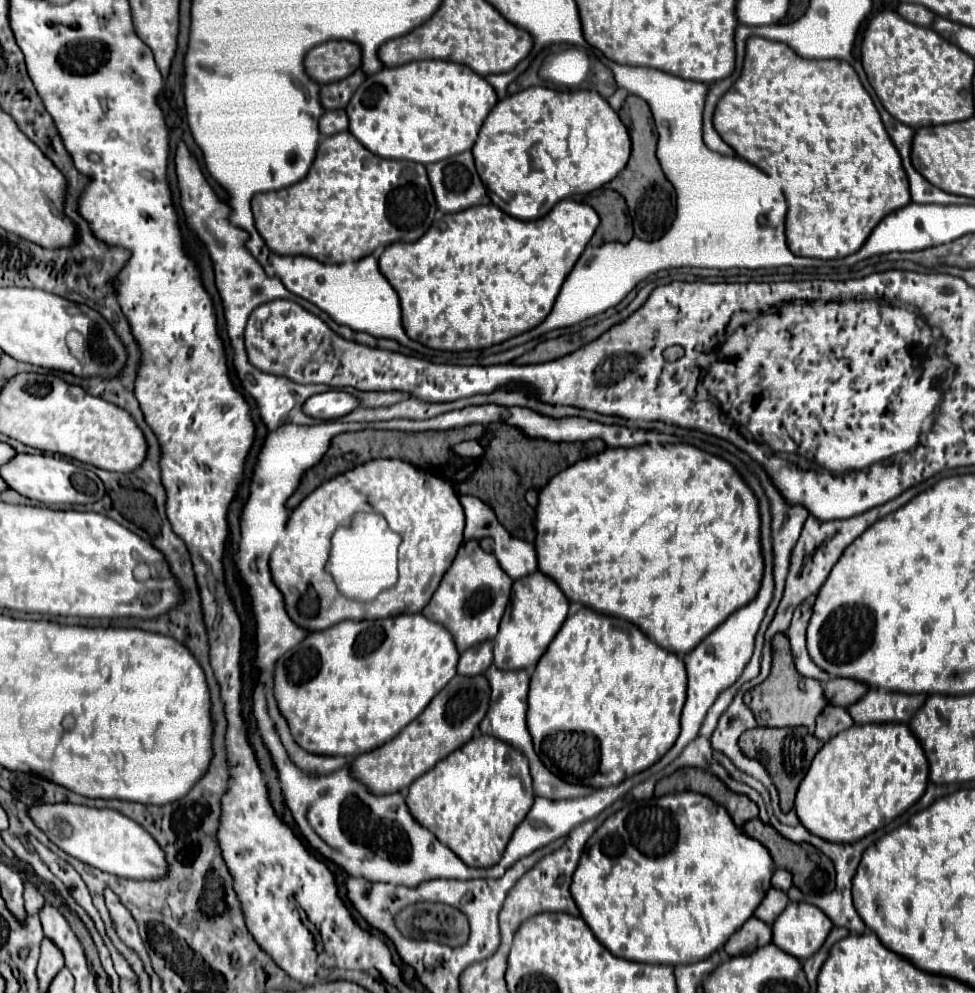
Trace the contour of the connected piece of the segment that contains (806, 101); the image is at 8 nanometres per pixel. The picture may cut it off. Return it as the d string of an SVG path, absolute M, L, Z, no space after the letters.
M747 39L743 73L717 103L713 123L735 153L773 177L787 199L787 245L799 257L843 259L861 249L877 223L911 203L901 157L855 69L841 59L803 59L785 43Z

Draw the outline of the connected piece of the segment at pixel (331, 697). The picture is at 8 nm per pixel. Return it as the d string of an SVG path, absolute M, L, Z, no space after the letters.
M421 613L417 615L395 615L395 617L385 617L385 619L369 619L369 621L343 621L337 623L325 631L313 631L305 637L303 643L299 643L295 649L291 649L285 657L281 657L277 661L277 669L275 669L275 697L279 703L281 713L285 715L291 733L295 737L295 741L311 751L311 753L319 753L319 755L361 755L367 751L373 751L377 747L381 747L383 743L387 743L389 739L393 739L407 723L411 723L427 705L429 701L457 675L457 661L459 661L459 651L457 645L453 641L453 635L439 623L429 621L427 617L423 617Z

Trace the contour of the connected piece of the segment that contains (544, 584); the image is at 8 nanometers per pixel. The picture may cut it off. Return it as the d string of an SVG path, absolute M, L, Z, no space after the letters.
M535 571L525 579L513 583L511 593L511 623L501 625L495 637L495 665L499 669L533 669L557 631L561 629L569 611L569 599L549 575Z

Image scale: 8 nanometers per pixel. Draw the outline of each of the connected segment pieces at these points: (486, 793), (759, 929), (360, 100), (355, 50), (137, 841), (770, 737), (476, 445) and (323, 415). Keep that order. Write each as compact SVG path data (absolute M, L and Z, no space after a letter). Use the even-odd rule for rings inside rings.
M491 735L473 737L465 747L421 775L407 793L411 815L441 843L447 843L469 867L491 867L501 859L515 827L525 819L533 801L529 761L521 751Z
M751 917L749 923L745 923L737 933L731 935L731 939L725 943L725 951L735 957L735 955L745 955L755 951L757 947L765 947L773 941L773 931L771 925L765 921Z
M427 59L385 67L365 79L347 105L349 131L375 155L435 163L473 149L481 123L497 103L485 77L453 61Z
M327 41L311 49L305 57L305 69L317 83L341 81L361 67L361 49L351 41Z
M55 803L35 805L29 809L29 815L35 825L41 827L55 845L59 845L59 849L105 873L141 881L163 879L169 871L169 863L165 863L165 853L161 851L161 847L157 847L157 841L139 823L121 815L119 811L73 803Z
M755 727L749 729L741 735L739 739L739 747L747 757L755 757L759 759L769 775L773 777L773 783L779 789L779 797L781 797L781 809L787 813L793 809L795 803L795 793L799 789L799 783L803 781L815 753L821 749L823 741L817 739L815 735L809 735L805 727L783 727L783 729L771 729L771 727Z
M465 441L465 443L459 443L459 445L455 445L455 449L453 449L457 455L461 455L461 457L481 457L483 455L483 447L481 447L481 443L479 441Z
M327 391L321 395L311 397L303 407L309 417L315 419L339 419L343 415L349 415L353 409L357 409L361 403L357 397L345 391Z

